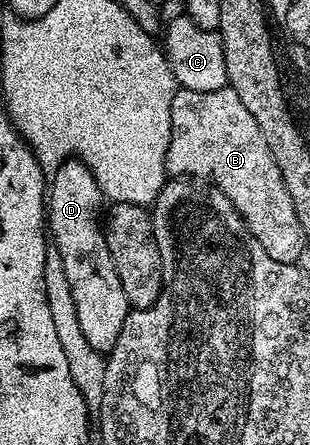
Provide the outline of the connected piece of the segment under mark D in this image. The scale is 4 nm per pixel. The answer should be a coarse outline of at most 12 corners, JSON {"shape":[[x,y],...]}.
{"shape":[[54,169],[45,227],[93,350],[111,352],[129,311],[97,178]]}

